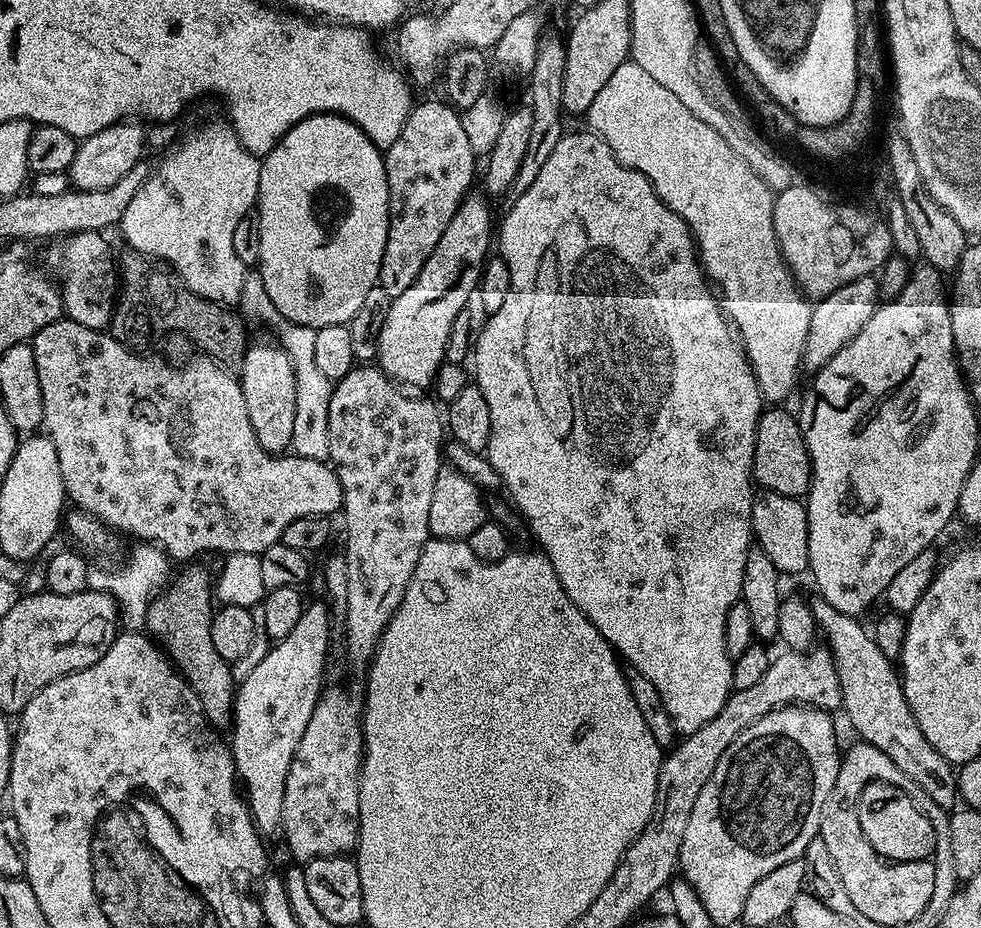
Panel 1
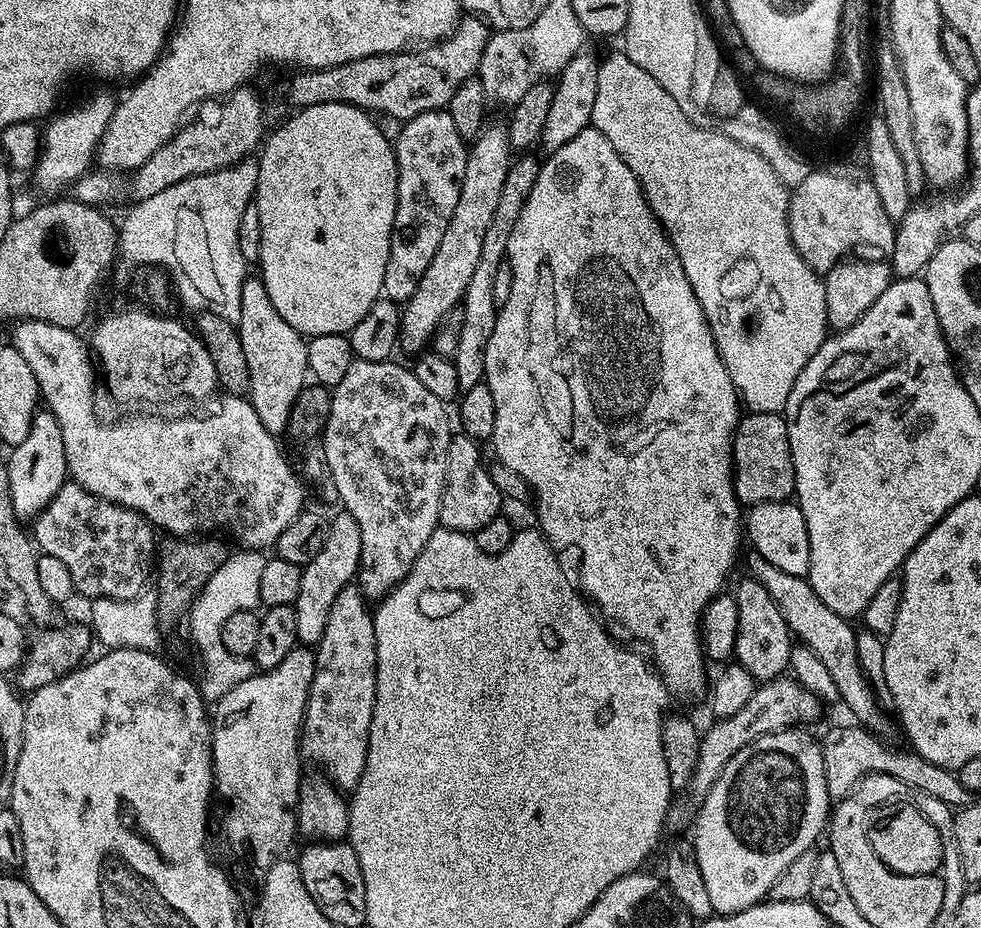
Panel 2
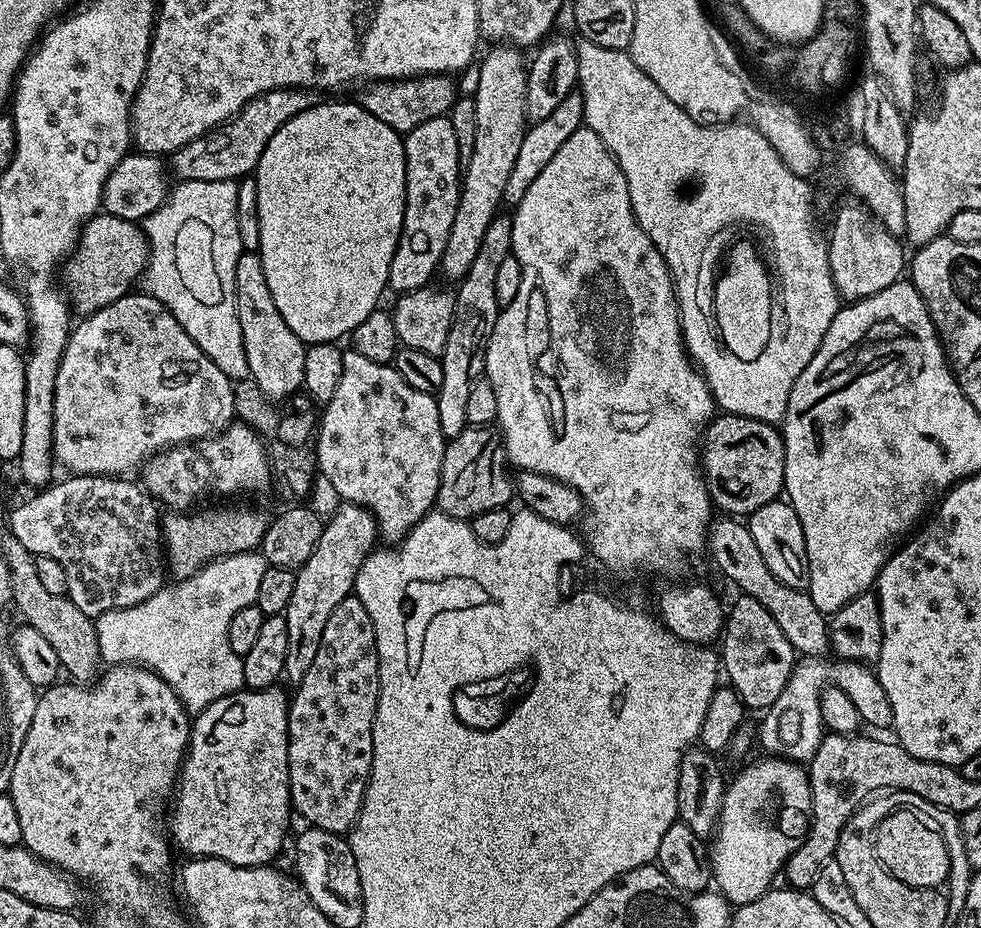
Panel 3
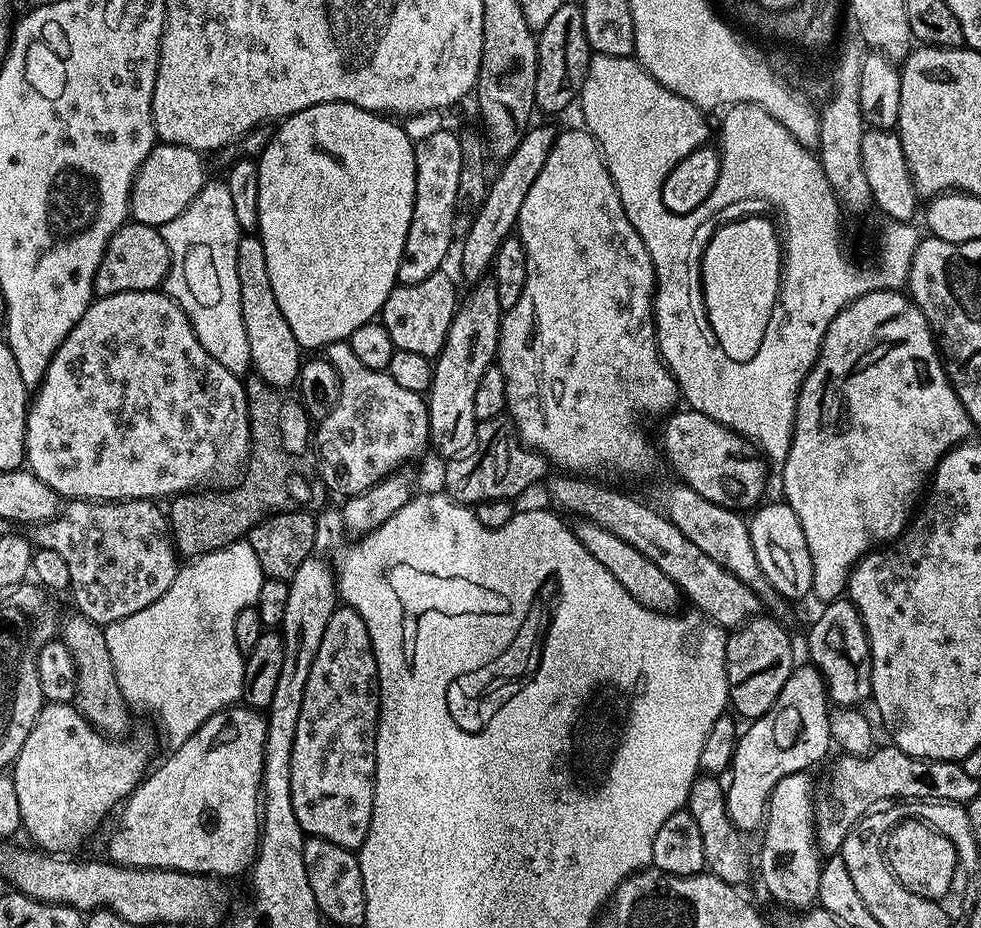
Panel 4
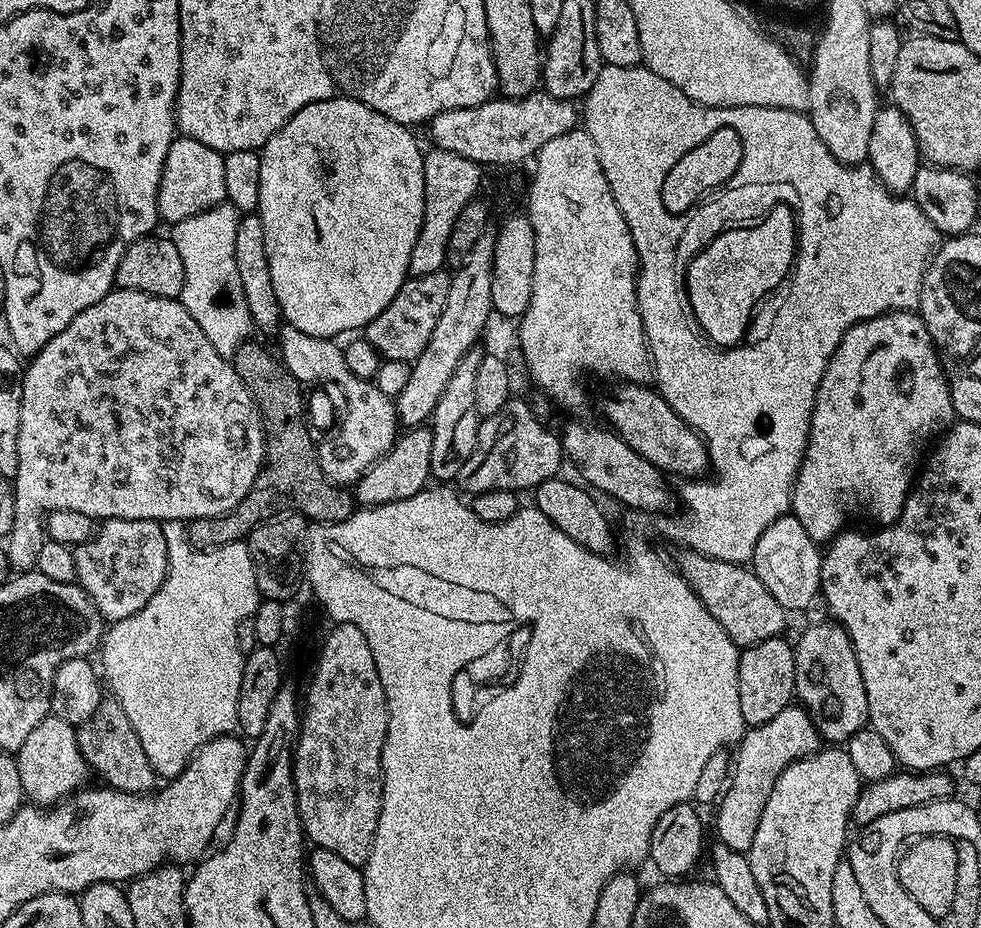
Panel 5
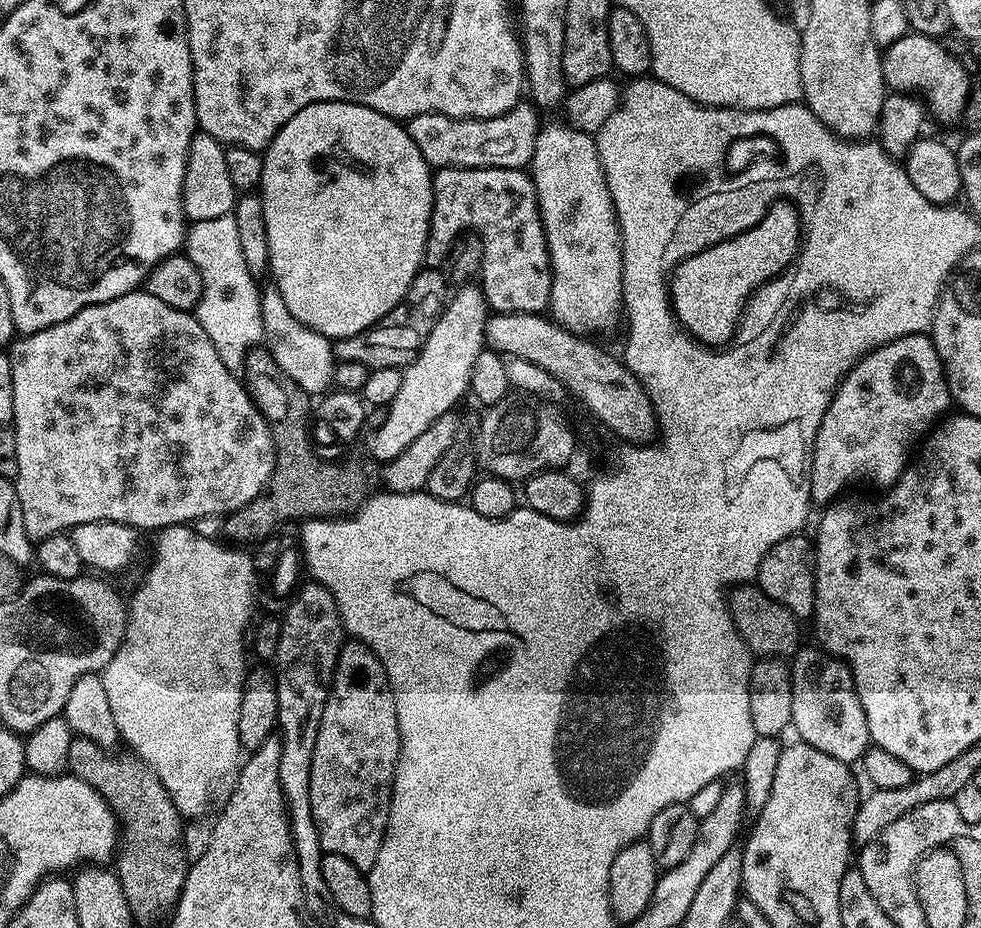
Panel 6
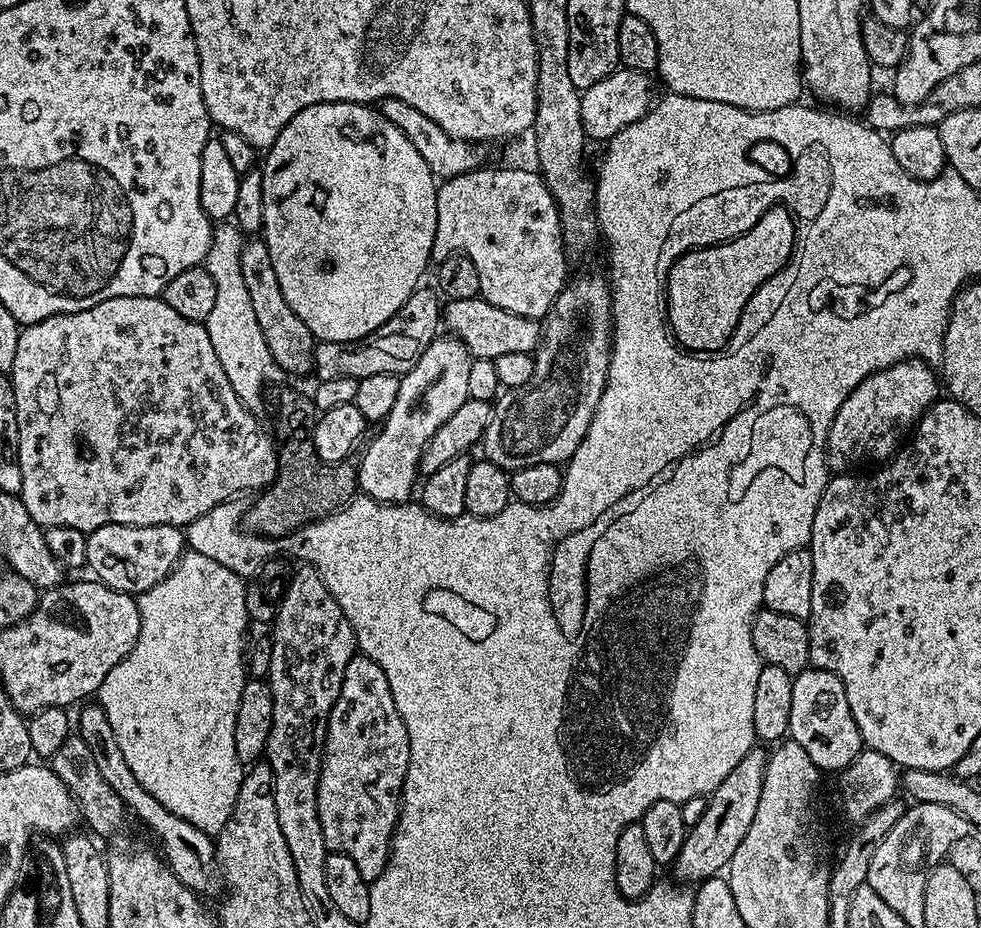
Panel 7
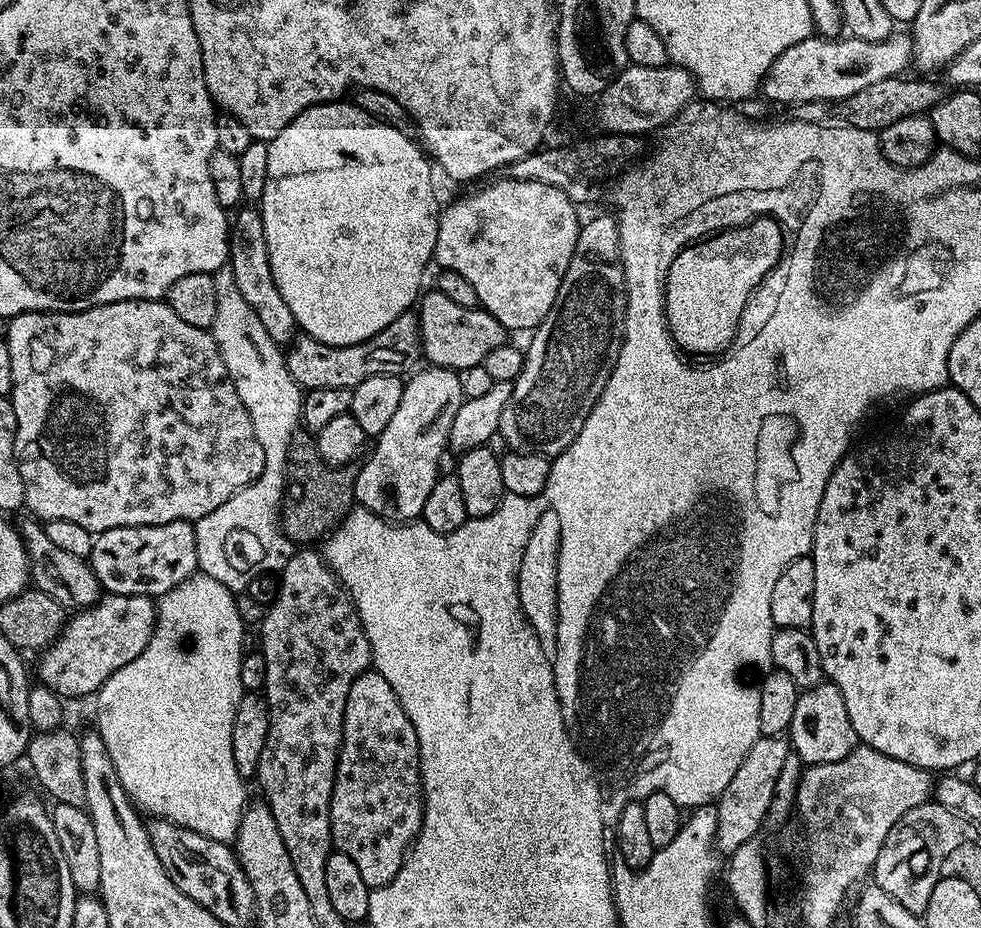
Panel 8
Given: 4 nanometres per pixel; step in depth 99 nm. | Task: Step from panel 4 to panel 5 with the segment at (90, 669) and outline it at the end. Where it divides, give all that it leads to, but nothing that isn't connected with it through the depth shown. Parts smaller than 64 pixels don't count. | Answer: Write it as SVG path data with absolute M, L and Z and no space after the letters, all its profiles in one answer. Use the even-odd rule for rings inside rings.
M115 698L101 699L92 717L76 728L76 741L89 769L95 775L97 772L107 787L137 794L151 793L157 787L158 777L152 769L150 758L146 758L146 750L142 750L142 742L138 742L138 734L134 734L134 726L130 726L126 710L122 710Z

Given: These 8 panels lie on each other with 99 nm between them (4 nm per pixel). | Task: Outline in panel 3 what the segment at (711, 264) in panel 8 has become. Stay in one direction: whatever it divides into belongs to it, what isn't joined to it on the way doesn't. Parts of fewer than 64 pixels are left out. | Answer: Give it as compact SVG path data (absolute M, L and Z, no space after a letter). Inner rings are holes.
M748 240L738 241L729 250L728 256L726 252L726 259L712 289L712 312L716 315L716 328L726 350L730 350L734 358L747 357L753 351L752 340L763 342L770 338L773 295L774 281L762 252Z

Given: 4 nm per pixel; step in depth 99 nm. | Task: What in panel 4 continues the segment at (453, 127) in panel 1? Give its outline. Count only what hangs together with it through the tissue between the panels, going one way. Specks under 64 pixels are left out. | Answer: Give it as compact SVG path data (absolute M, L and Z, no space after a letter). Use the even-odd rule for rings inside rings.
M440 128L425 140L417 139L416 145L416 193L414 194L414 218L410 218L410 230L406 234L406 246L402 250L402 262L398 262L397 281L412 284L441 271L450 243L450 225L456 209L458 170L460 169L460 138L454 131Z

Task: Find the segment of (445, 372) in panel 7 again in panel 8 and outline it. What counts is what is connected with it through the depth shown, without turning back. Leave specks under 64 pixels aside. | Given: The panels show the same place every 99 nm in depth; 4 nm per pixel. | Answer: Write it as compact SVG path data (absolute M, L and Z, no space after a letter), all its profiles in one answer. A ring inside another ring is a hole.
M422 368L407 377L402 402L398 402L398 410L394 418L390 418L386 430L375 437L373 444L376 445L372 453L371 448L367 453L368 461L366 456L359 465L352 491L359 507L389 522L412 522L423 517L426 498L442 472L440 459L448 448L454 414L458 414L465 401L459 375L453 369Z

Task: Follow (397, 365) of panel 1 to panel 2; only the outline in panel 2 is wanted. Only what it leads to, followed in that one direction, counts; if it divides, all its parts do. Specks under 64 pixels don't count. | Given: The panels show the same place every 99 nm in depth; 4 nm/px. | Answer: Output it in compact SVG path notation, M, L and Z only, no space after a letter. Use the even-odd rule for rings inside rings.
M489 123L471 141L466 158L466 174L462 174L462 188L450 224L442 235L434 258L418 282L418 290L414 290L414 294L403 305L398 339L401 349L405 348L411 354L425 351L440 321L463 301L466 286L470 286L470 277L474 275L478 258L482 255L482 241L490 226L490 217L494 215L498 197L502 195L502 182L506 182L508 167L513 159L514 150L508 142L508 130L503 123Z

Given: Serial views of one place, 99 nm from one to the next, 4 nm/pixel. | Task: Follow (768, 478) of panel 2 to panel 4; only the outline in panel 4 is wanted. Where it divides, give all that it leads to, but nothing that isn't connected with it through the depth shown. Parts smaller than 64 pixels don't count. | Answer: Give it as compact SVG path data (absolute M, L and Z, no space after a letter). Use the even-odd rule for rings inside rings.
M676 410L663 421L658 448L677 472L679 479L689 484L702 498L723 508L752 510L765 499L770 464L755 444L734 430L711 420L706 414L691 410Z

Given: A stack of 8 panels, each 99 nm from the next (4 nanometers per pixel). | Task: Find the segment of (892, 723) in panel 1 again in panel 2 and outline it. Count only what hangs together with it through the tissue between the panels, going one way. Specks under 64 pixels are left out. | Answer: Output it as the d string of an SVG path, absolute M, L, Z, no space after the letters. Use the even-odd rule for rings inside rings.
M758 555L749 556L748 568L752 571L749 573L755 580L762 582L766 590L770 590L774 602L778 602L778 610L782 610L782 618L786 618L788 631L793 637L822 660L822 664L829 670L830 677L838 688L842 704L857 716L855 719L861 725L879 730L878 728L884 724L884 716L880 713L880 704L876 701L875 694L872 693L873 685L869 683L859 664L857 629L852 629L848 625L851 623L845 617L834 614L834 610L830 610L830 606L826 606L826 602L822 602L822 598L814 594L811 584L805 577L786 574L786 570L778 570L778 566L770 566L770 562L766 562Z

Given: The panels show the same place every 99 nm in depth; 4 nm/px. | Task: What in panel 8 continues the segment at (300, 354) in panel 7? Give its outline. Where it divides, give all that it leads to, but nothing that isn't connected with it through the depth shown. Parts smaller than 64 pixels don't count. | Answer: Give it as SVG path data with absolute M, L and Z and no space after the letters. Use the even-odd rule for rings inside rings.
M237 207L230 220L230 228L228 264L238 291L242 298L246 298L246 303L254 310L254 314L258 314L266 334L270 334L272 341L281 346L291 345L298 335L298 325L294 314L290 314L290 306L286 306L282 294L278 294L278 286L274 286L270 270L270 250L266 250L266 226L262 226L259 207Z

